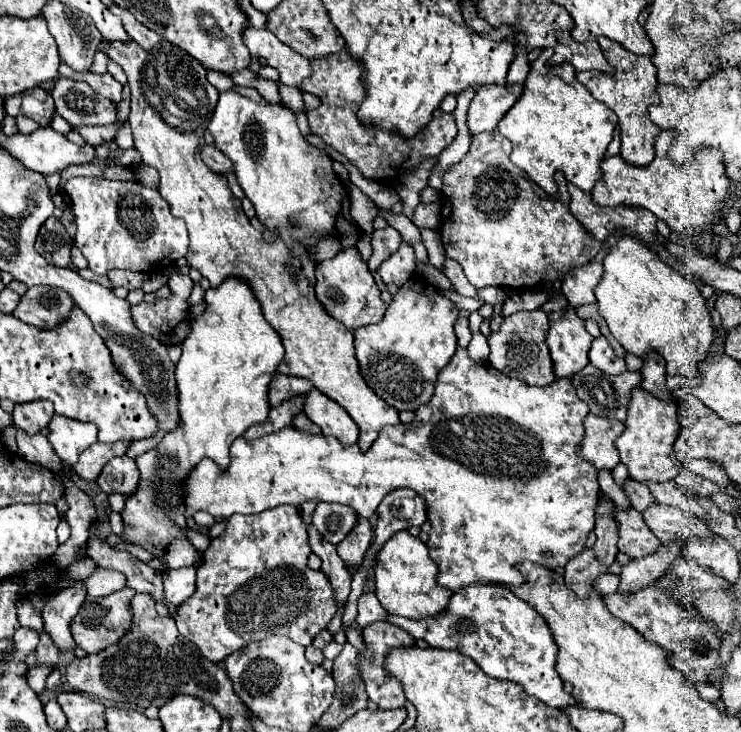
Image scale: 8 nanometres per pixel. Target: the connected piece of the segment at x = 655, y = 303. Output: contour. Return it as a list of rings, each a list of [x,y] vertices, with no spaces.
[[[624,236],[616,242],[616,246],[610,248],[610,252],[604,258],[602,280],[596,286],[596,298],[598,298],[598,312],[606,320],[612,336],[624,346],[628,354],[644,358],[646,352],[656,350],[666,360],[666,372],[670,376],[680,374],[686,378],[694,378],[698,374],[698,364],[708,356],[708,350],[716,334],[710,312],[706,308],[706,300],[702,298],[700,290],[692,280],[674,272],[668,264],[660,260],[658,254],[642,246],[642,242]]]

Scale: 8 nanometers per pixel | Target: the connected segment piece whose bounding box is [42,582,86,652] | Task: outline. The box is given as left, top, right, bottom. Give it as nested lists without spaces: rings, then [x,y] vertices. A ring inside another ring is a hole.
[[[76,582],[64,590],[58,590],[54,596],[50,596],[50,600],[42,610],[44,628],[60,652],[74,650],[76,646],[70,634],[70,620],[76,616],[84,600],[86,600],[86,584]]]

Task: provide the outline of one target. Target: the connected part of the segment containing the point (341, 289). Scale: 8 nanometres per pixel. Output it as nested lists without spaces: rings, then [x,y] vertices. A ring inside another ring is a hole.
[[[356,248],[340,252],[332,260],[324,260],[316,268],[316,298],[322,302],[324,310],[340,320],[350,332],[354,332],[360,326],[380,322],[386,304],[380,298],[380,288],[374,282],[374,276],[370,274],[368,266],[362,262]]]

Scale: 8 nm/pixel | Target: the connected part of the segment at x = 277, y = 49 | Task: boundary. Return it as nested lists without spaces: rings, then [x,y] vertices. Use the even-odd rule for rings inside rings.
[[[248,26],[242,32],[242,40],[248,46],[250,56],[254,60],[266,62],[268,66],[274,66],[280,72],[282,82],[288,86],[300,84],[312,72],[308,58],[296,54],[292,48],[288,48],[276,36],[272,36],[272,32],[266,28],[256,30]]]

